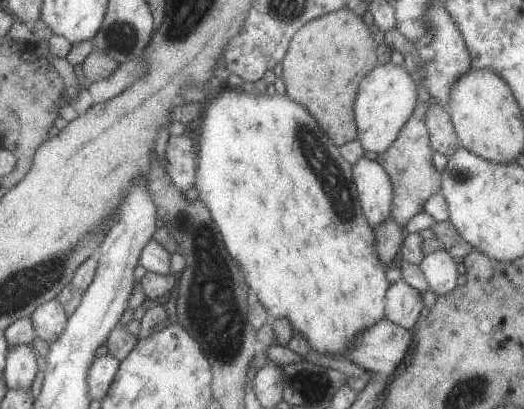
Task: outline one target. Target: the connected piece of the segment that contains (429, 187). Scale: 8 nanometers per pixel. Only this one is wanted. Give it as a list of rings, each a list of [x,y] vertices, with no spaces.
[[[430,98],[427,102],[416,104],[411,116],[400,128],[396,140],[384,152],[380,152],[376,158],[376,162],[382,166],[388,178],[390,178],[393,190],[390,218],[394,220],[394,224],[398,224],[398,230],[405,230],[408,220],[422,212],[424,202],[432,194],[441,193],[442,174],[438,173],[438,170],[435,170],[432,165],[433,151],[430,148],[428,132],[424,124],[424,114],[433,103],[434,101]]]

